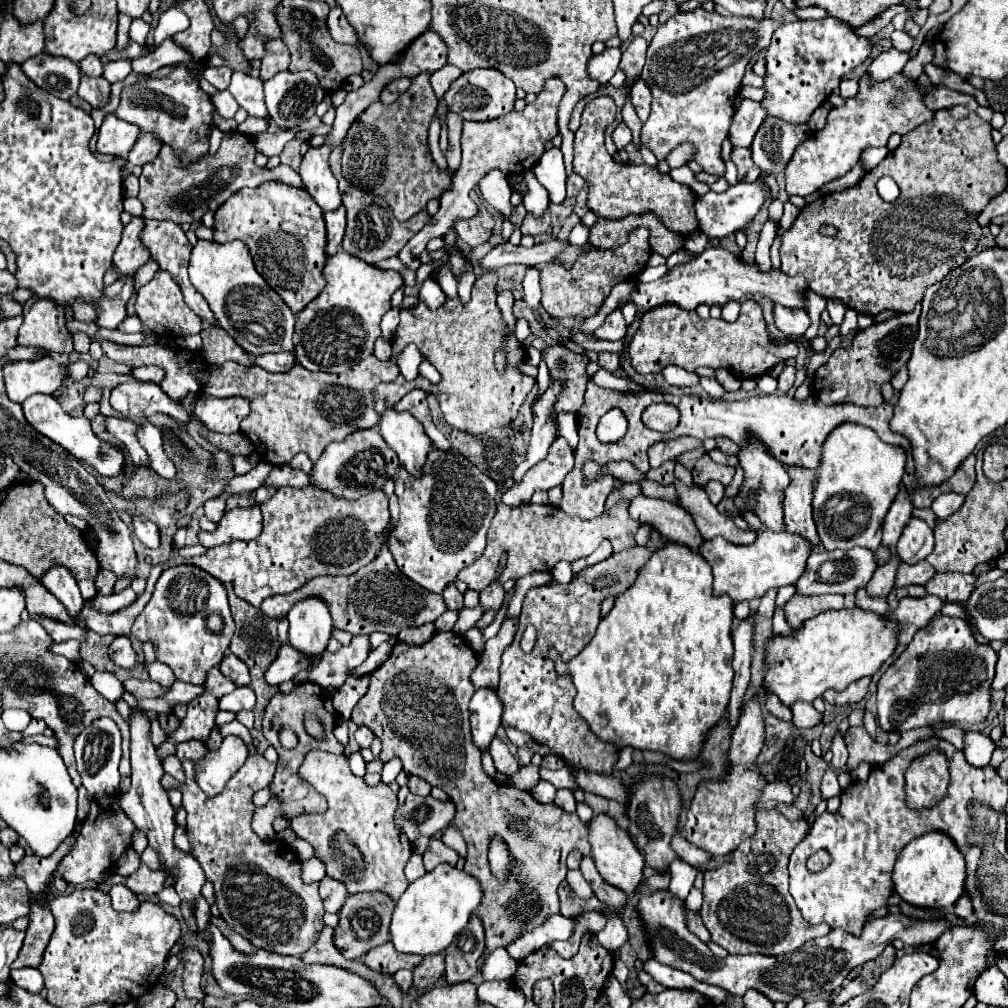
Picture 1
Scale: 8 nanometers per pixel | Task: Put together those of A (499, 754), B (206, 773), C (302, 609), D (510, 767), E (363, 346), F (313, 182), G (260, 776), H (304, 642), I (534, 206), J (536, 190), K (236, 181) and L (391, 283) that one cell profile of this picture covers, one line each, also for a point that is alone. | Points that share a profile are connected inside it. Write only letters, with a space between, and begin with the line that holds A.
A D
B
C H
E L
F
G
I J
K

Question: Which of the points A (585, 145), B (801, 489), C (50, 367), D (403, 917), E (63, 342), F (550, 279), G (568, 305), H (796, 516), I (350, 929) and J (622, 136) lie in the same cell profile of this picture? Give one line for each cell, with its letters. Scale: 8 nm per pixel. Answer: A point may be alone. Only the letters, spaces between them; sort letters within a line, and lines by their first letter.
A
B H
C
D
E
F G
I
J

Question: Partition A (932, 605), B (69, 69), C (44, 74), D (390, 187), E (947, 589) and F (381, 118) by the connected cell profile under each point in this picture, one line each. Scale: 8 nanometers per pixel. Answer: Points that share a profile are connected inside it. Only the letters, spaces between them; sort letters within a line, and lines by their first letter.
A
B C
D F
E

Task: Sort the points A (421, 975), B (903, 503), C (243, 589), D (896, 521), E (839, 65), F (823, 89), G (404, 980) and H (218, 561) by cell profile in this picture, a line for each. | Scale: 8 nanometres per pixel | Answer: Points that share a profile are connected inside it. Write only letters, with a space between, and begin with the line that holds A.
A
B D
C H
E F
G

